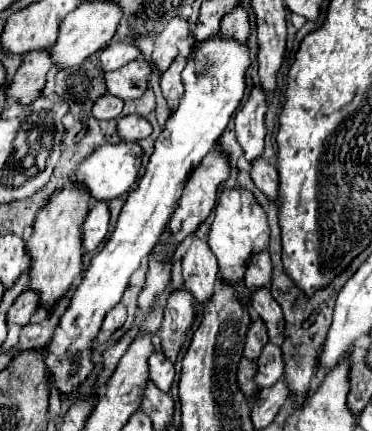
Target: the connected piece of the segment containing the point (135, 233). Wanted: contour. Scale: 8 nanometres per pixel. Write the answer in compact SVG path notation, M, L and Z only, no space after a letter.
M221 30L211 36L211 40L193 46L187 66L181 72L185 94L179 108L169 116L163 132L155 140L155 152L149 158L145 176L129 194L119 214L115 232L109 236L105 248L91 258L91 266L83 274L81 286L75 290L55 336L47 346L45 364L51 368L51 384L59 392L77 394L79 384L91 374L91 346L105 314L119 304L131 274L139 268L141 260L153 252L159 236L167 230L167 220L171 220L171 214L179 204L187 176L205 158L205 154L213 150L233 112L239 108L245 96L245 74L249 66L249 44L235 44L235 40L231 40L231 36L223 36Z

